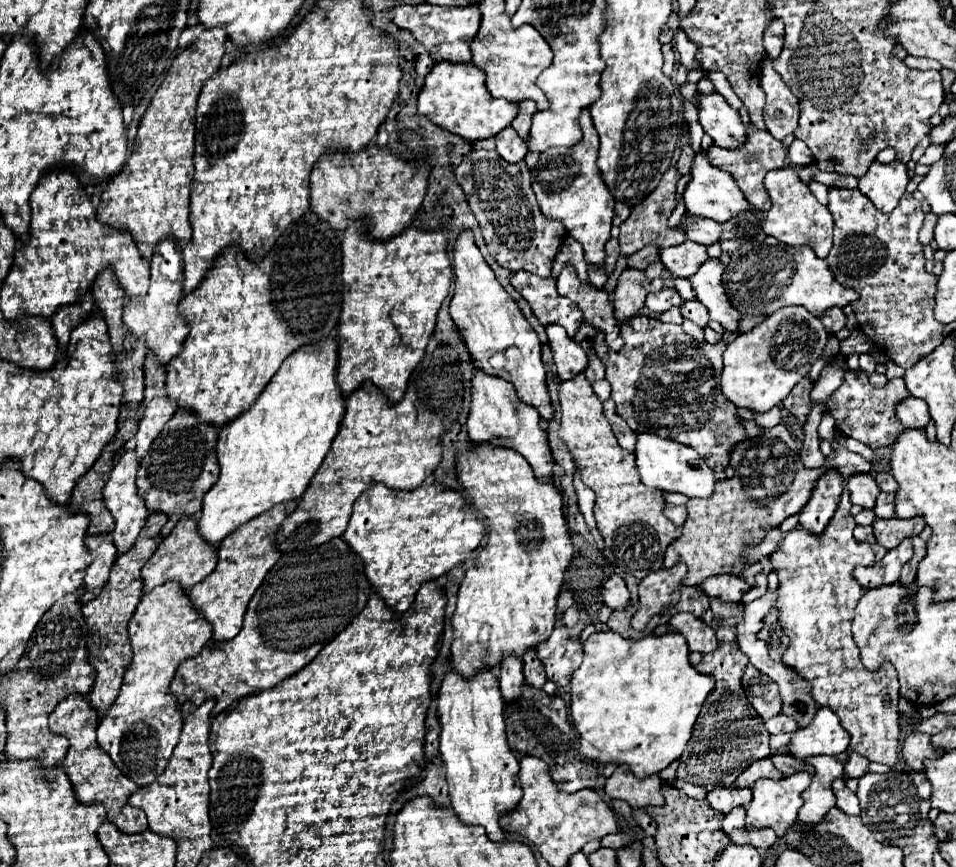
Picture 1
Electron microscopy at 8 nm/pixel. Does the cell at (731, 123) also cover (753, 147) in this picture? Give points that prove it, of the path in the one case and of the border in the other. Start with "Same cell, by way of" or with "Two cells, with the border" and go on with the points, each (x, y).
Two cells, with the border (714, 144), (725, 149), (740, 147), (745, 142), (746, 128)

